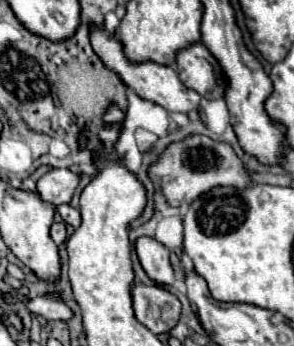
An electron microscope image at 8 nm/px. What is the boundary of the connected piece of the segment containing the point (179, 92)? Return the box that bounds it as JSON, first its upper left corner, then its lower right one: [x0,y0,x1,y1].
[93,27,201,115]

